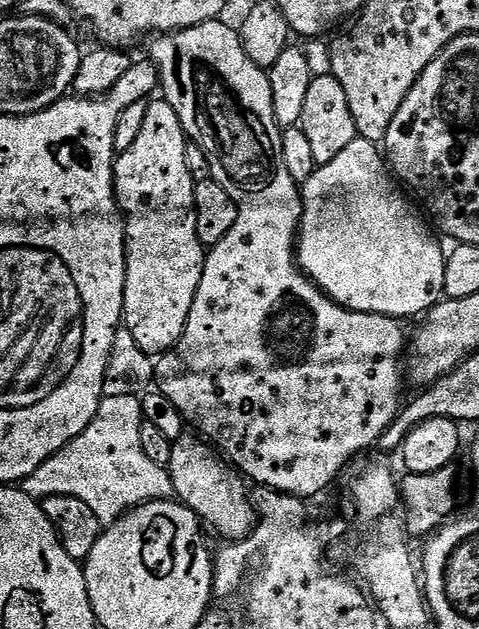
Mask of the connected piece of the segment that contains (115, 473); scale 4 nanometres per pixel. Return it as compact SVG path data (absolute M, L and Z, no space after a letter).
M104 396L97 414L93 418L93 422L89 422L89 426L85 426L85 430L81 434L77 434L77 438L73 438L73 442L69 442L57 454L53 454L41 466L37 466L37 470L33 470L33 474L26 476L21 482L22 490L25 494L36 498L46 498L48 496L72 496L73 498L81 498L81 502L85 502L85 506L89 506L89 510L93 510L93 514L97 514L97 518L102 524L109 525L121 519L126 512L131 509L147 504L151 500L170 500L176 495L175 486L171 481L171 473L164 465L153 462L152 459L145 454L145 450L141 450L141 426L143 425L143 401L137 396L126 396L125 398L109 398Z

